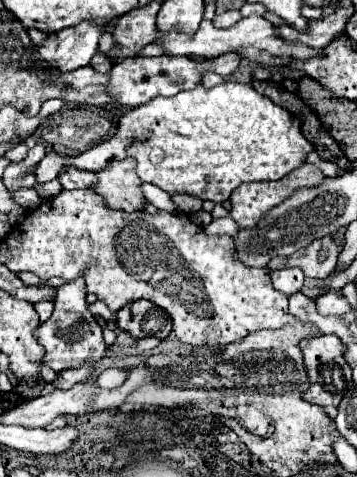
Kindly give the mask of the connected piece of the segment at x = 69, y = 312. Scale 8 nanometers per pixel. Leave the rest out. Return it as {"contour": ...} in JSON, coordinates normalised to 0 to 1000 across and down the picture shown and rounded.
{"contour":[[[227,583],[160,604],[154,654],[132,675],[120,675],[104,688],[104,713],[126,730],[120,763],[148,771],[154,780],[171,780],[188,771],[227,771],[227,767],[266,763],[283,751],[294,751],[300,721],[289,717],[283,683],[266,675],[261,658],[244,650],[238,621],[244,621],[238,591]]]}

